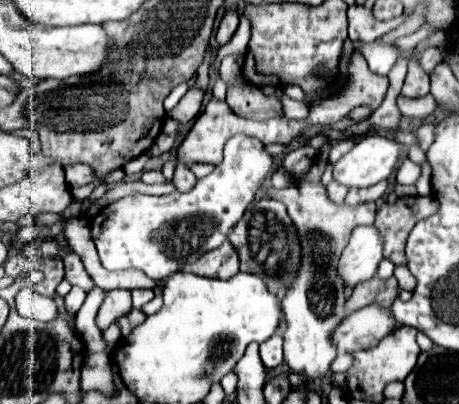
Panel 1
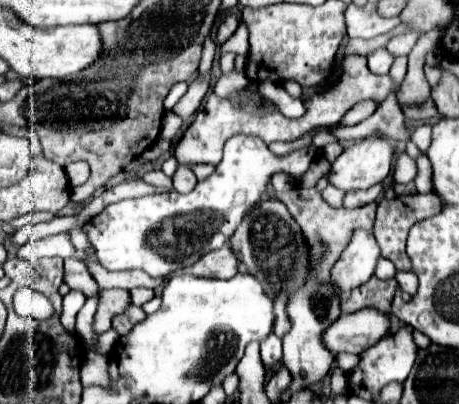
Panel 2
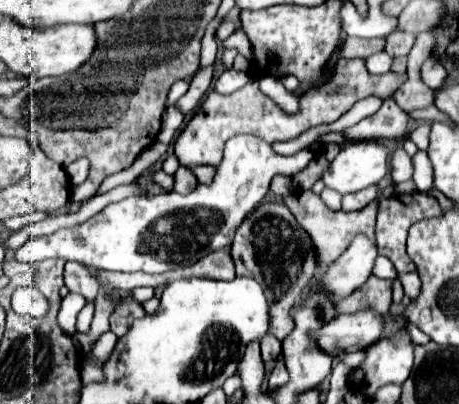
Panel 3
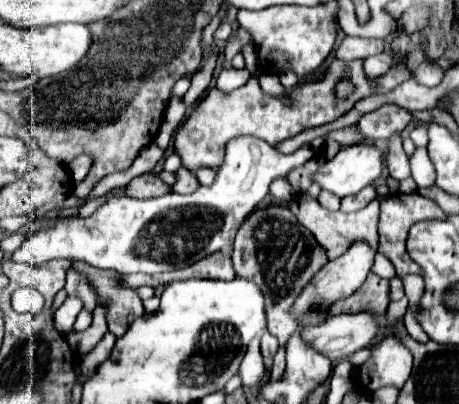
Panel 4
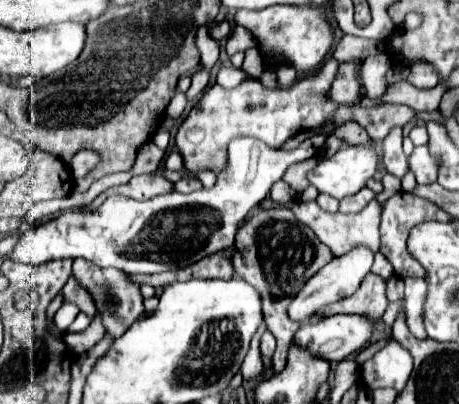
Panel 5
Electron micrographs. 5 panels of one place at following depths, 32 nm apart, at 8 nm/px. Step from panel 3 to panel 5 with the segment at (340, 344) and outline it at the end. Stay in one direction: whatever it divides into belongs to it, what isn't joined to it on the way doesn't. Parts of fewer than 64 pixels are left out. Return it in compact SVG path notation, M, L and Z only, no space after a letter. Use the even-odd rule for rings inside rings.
M336 314L330 318L322 318L316 324L314 322L302 324L300 330L296 332L294 340L300 342L310 352L316 352L318 356L336 364L336 362L342 362L344 358L356 354L360 348L364 348L364 344L370 342L372 332L374 332L374 322L370 318L356 316L356 314Z

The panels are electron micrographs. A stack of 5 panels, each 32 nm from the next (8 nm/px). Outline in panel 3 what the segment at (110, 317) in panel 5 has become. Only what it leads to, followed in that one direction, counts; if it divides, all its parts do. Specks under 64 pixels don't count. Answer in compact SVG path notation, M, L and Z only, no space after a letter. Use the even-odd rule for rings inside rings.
M128 294L126 300L124 300L124 304L112 314L112 318L110 318L110 328L112 328L112 332L114 332L116 336L124 336L124 334L130 330L132 322L138 320L138 318L144 318L144 316L146 316L144 308Z

